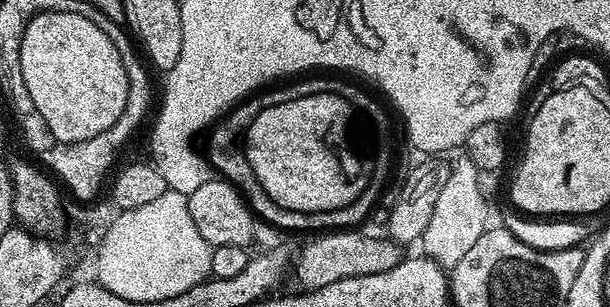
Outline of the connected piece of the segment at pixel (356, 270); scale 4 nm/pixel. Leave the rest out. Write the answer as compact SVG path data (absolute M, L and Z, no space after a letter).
M344 228L339 232L324 232L313 242L308 242L294 258L294 274L296 270L297 287L305 291L326 288L326 284L334 284L343 278L366 276L390 272L390 268L398 268L398 264L406 257L405 247L393 238L367 238L364 234L356 234L355 229Z

